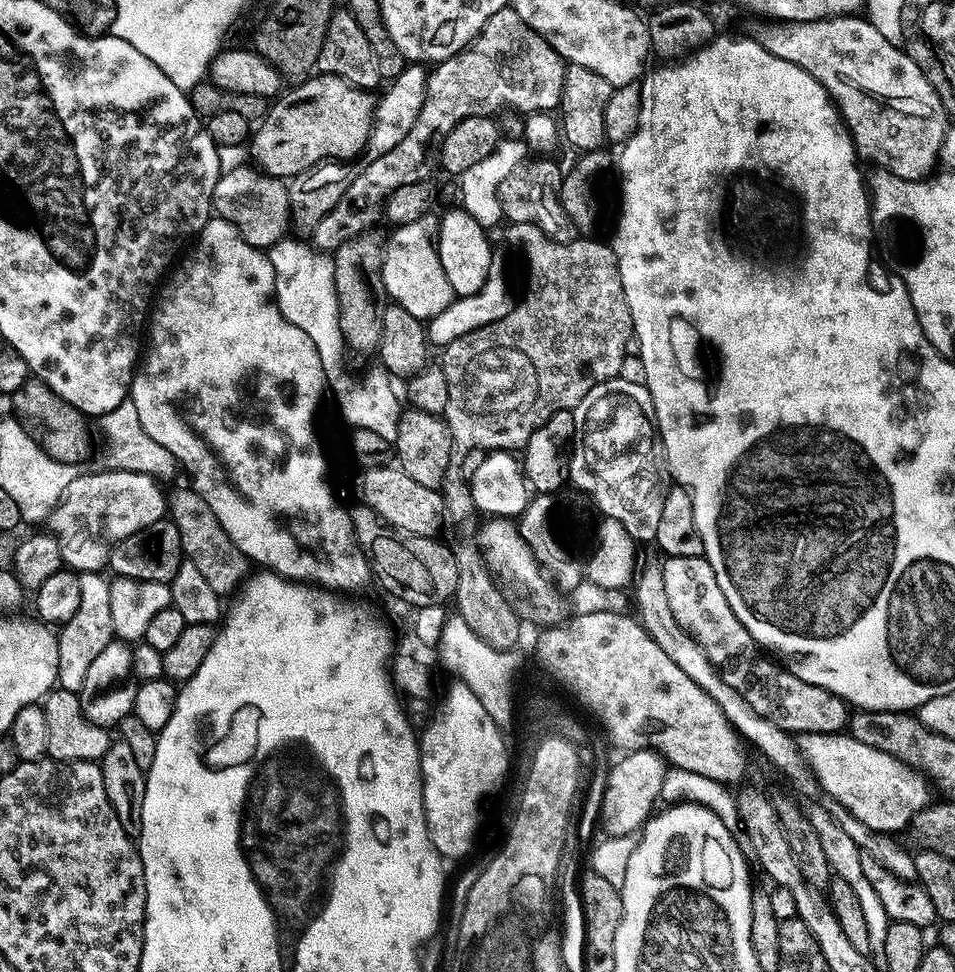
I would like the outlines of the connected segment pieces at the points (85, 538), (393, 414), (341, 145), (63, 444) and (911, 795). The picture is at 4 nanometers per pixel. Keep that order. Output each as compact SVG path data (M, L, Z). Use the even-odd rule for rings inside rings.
M120 469L99 471L72 480L46 521L47 531L60 541L65 565L78 574L103 571L117 544L162 520L168 512L167 497L152 476Z
M285 238L278 241L266 252L268 261L274 266L276 275L276 305L281 314L290 322L294 322L306 334L318 350L322 358L324 373L328 376L329 385L340 392L348 392L348 409L344 416L353 420L356 428L372 430L375 434L391 441L398 434L398 422L402 411L401 393L392 389L393 377L383 367L369 374L368 380L360 385L352 384L350 377L344 373L344 348L346 341L340 328L340 302L336 293L334 280L334 262L327 251L321 251L311 243L303 244L300 240Z
M312 74L308 80L296 87L289 87L269 107L267 116L259 121L251 137L250 145L252 144L253 150L256 151L255 163L269 176L291 178L299 172L305 172L307 168L315 168L323 161L348 162L358 157L367 146L372 130L377 105L377 97L372 95L369 89L343 80L341 76L323 74Z
M30 378L17 392L11 393L11 397L12 411L16 420L25 431L34 433L46 455L58 463L66 464L83 464L89 459L87 457L89 421L50 386L37 378Z
M802 732L795 737L795 742L813 772L819 791L824 791L830 801L844 807L871 830L899 834L930 803L929 781L901 760L882 750L874 750L874 746L865 746L858 738L838 732Z

